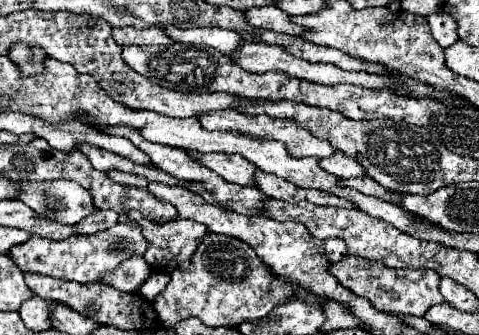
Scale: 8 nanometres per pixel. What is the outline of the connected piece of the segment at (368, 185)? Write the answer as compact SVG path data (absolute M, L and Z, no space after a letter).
M368 175L360 177L360 179L342 179L340 185L346 185L346 187L354 187L366 195L372 195L372 197L378 197L378 199L384 199L384 201L390 201L390 203L398 203L398 193L392 193L392 191L386 191L386 187L378 185L374 179L370 179Z

